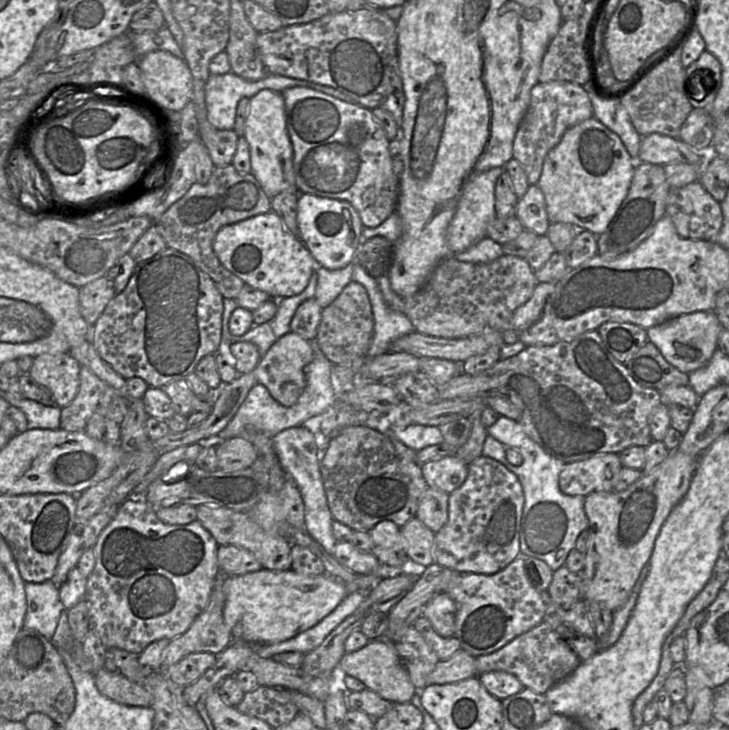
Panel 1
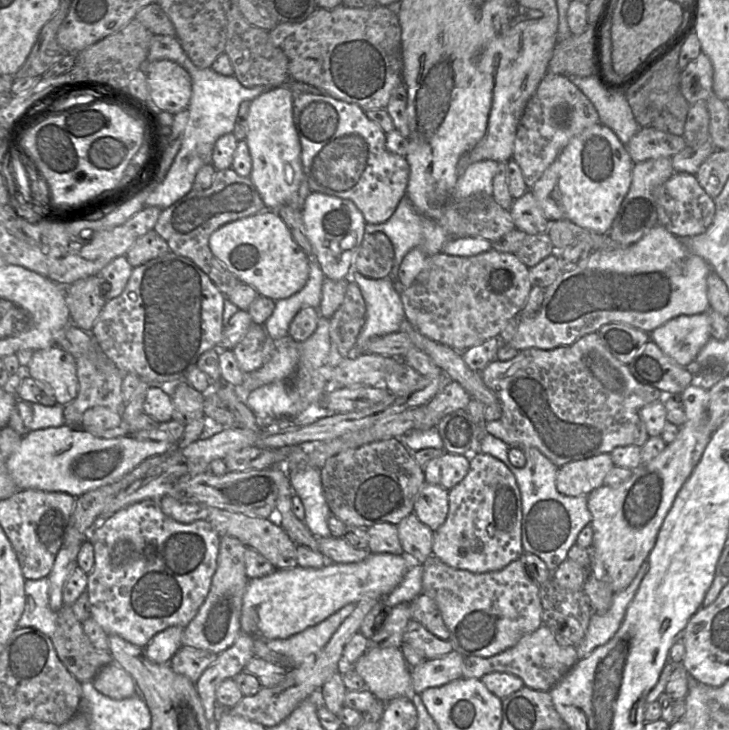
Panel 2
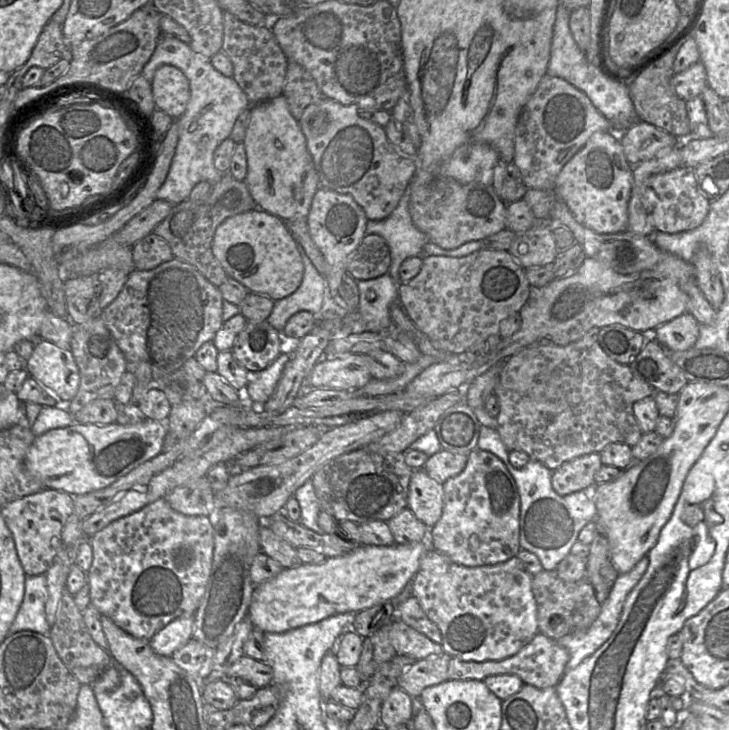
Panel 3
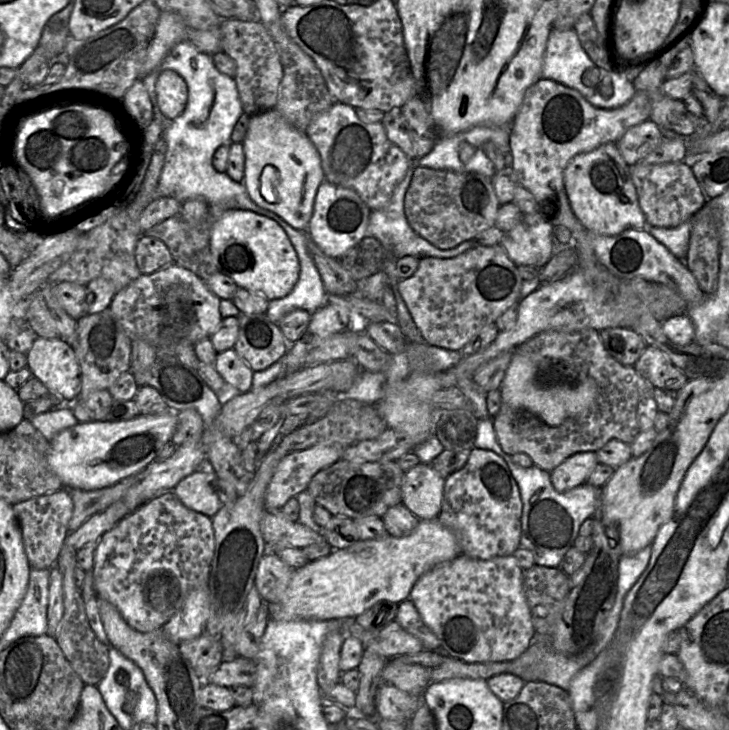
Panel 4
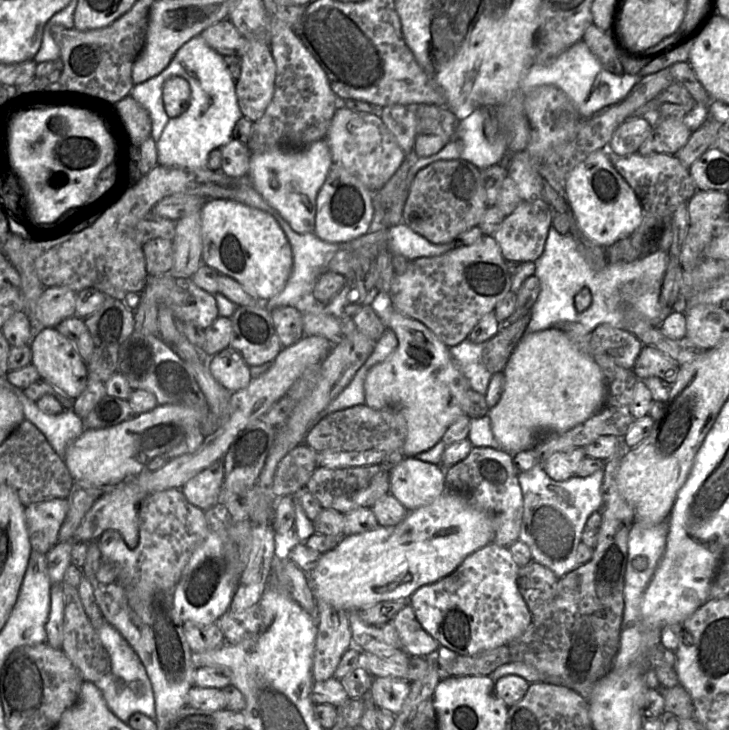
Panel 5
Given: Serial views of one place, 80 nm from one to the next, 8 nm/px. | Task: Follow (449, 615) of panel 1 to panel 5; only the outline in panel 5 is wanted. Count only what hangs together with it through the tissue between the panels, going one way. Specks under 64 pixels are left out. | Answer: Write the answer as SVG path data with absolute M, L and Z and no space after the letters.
M410 604L398 611L389 623L394 625L404 652L417 656L435 656L440 645L423 629Z

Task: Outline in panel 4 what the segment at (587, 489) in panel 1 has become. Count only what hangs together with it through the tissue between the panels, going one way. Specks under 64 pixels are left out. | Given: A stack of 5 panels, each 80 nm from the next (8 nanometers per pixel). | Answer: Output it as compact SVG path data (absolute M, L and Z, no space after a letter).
M594 451L578 452L550 472L552 486L558 492L566 492L587 480L598 464Z

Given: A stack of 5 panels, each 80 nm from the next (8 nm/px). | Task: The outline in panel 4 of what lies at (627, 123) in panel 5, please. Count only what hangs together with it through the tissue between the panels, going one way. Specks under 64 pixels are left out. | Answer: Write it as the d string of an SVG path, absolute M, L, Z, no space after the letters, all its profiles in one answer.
M646 120L629 128L616 144L624 161L632 166L641 162L663 139L663 130Z

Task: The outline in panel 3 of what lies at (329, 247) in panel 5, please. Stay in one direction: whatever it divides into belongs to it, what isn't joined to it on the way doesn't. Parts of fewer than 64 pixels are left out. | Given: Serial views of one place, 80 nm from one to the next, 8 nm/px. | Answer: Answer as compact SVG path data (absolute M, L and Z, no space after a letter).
M301 247L299 252L304 264L304 274L300 286L289 296L274 301L271 314L266 319L282 333L287 321L299 311L320 313L327 299L325 277L318 272Z

